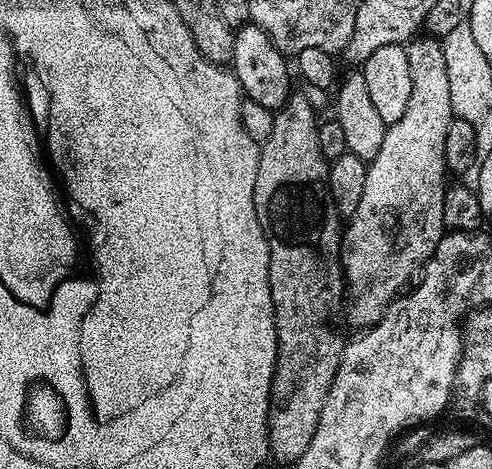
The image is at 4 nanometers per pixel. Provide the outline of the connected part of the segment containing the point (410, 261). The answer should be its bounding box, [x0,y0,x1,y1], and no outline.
[343,36,453,328]

